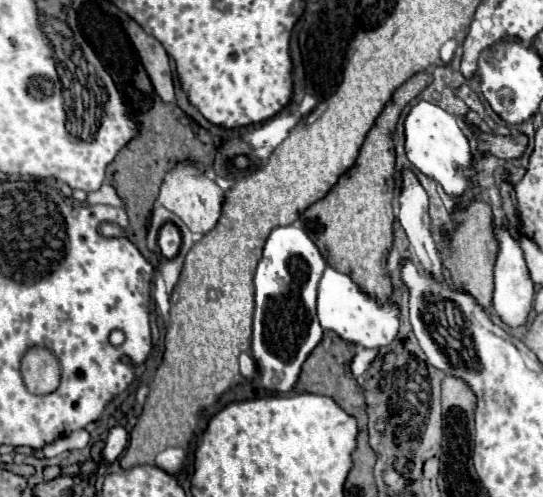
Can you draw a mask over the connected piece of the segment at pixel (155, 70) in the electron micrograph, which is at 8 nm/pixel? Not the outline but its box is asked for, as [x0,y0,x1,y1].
[128,20,174,102]

